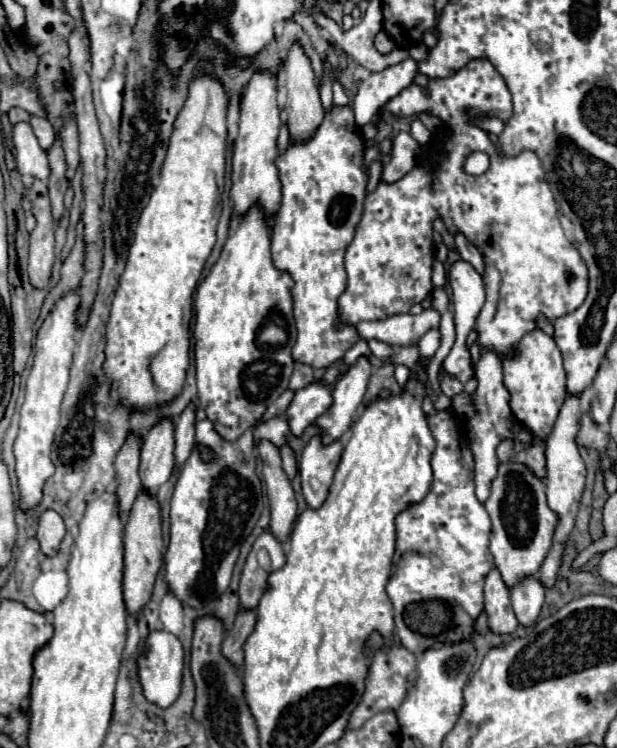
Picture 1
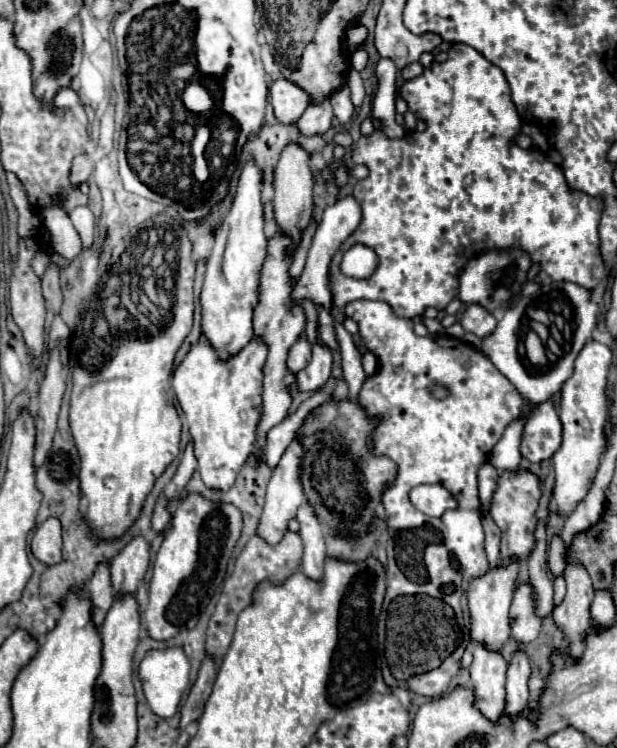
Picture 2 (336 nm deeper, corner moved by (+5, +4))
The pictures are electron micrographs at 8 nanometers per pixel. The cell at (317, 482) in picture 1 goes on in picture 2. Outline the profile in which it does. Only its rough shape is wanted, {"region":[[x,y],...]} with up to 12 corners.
{"region":[[312,503],[298,509],[304,543],[302,571],[322,577],[324,527]]}

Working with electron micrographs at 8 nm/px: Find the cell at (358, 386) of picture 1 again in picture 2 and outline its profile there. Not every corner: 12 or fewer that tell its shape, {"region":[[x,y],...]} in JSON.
{"region":[[296,437],[266,489],[258,535],[278,543],[304,503]]}

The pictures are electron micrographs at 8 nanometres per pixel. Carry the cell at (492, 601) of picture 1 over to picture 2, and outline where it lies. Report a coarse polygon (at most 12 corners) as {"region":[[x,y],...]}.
{"region":[[474,643],[476,707],[492,721],[504,709],[506,659]]}

